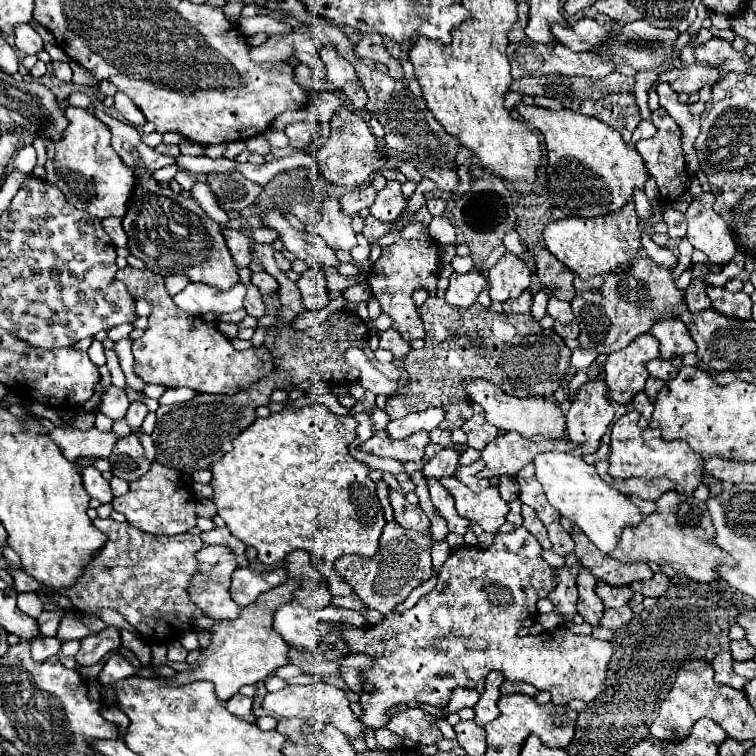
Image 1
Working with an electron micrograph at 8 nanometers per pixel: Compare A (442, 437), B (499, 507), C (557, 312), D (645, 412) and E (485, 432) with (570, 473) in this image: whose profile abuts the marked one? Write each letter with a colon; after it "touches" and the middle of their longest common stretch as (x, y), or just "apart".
A: apart
B: apart
C: apart
D: apart
E: apart

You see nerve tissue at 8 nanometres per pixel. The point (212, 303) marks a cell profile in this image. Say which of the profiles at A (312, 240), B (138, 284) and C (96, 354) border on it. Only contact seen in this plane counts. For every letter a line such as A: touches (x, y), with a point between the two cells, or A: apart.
A: apart
B: touches (184, 310)
C: apart

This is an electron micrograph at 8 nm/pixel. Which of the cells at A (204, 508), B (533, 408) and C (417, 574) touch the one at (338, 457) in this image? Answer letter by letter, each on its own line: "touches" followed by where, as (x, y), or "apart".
A: touches (215, 506)
B: apart
C: touches (355, 554)

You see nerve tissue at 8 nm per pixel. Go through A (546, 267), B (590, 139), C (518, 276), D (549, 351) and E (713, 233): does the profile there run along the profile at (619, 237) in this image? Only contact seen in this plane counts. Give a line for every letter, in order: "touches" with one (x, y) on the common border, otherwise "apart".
A: touches (560, 261)
B: touches (601, 215)
C: apart
D: apart
E: apart

